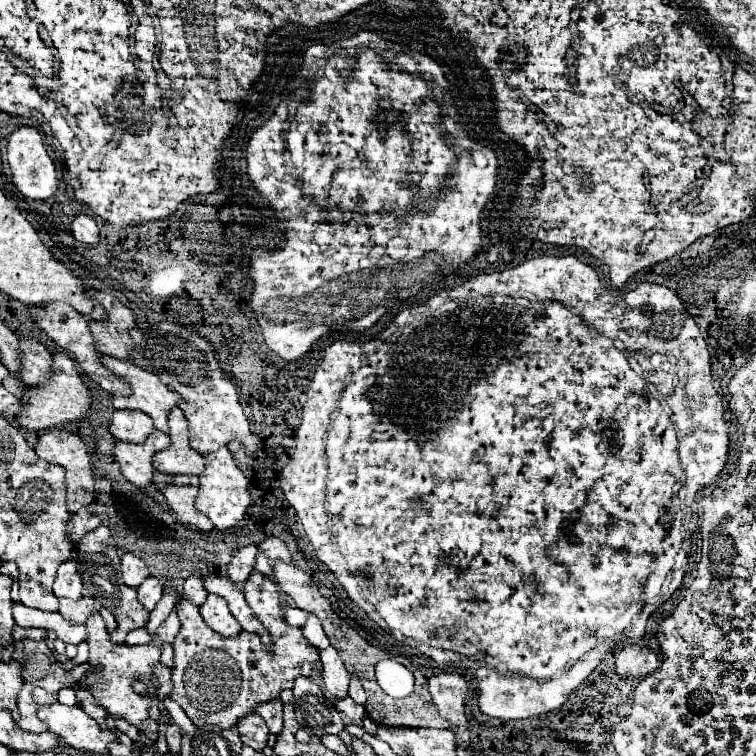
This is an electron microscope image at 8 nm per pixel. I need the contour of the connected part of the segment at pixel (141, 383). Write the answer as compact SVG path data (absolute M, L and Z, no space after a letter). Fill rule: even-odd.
M112 356L102 358L116 376L126 380L132 386L132 396L112 396L114 408L130 408L148 414L154 420L154 426L168 434L168 414L178 406L180 394L174 394L170 386L164 386L156 374L142 370L130 360L118 360Z

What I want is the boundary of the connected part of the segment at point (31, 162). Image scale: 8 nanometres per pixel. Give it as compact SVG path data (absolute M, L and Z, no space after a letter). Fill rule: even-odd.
M20 126L10 134L10 138L8 138L8 164L12 170L12 182L16 184L16 188L24 196L34 198L34 200L46 200L56 194L56 190L58 190L56 166L42 144L42 136L40 136L38 128Z

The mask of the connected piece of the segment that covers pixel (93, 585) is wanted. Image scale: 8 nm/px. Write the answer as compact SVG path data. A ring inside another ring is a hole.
M100 524L96 530L82 536L80 544L76 546L76 564L82 576L84 594L94 596L104 608L108 608L116 622L118 630L110 632L110 638L114 644L122 644L124 636L134 628L144 628L148 622L148 610L136 600L136 590L130 586L124 586L120 578L120 550L116 546L116 538L110 526Z

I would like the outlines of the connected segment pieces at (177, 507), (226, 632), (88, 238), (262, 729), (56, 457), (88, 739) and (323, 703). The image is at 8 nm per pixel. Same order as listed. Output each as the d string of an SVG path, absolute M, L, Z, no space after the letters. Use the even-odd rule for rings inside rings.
M169 484L162 490L162 500L158 500L158 502L162 502L168 510L174 510L174 514L180 518L180 522L188 522L188 526L196 526L196 530L216 530L214 524L204 514L200 514L200 510L196 510L196 506L194 506L196 494L198 494L198 488L196 486Z
M208 594L206 602L200 606L200 614L206 624L222 636L236 636L242 630L232 612L228 610L228 604L218 594Z
M84 212L74 214L72 218L72 234L78 242L84 244L96 244L98 242L98 226L92 216L86 216Z
M248 714L244 718L238 720L236 724L238 732L240 732L240 738L246 746L254 748L254 750L264 750L266 748L266 742L268 742L268 726L264 726L264 720L260 718L260 714Z
M52 428L44 434L40 434L38 444L36 444L36 454L40 458L44 458L50 464L60 464L66 468L66 506L68 512L78 512L80 508L88 506L94 500L94 478L92 478L92 464L90 464L90 456L86 450L86 444L80 440L78 434L66 432L66 430L58 430Z
M58 702L42 706L38 710L38 718L50 732L58 734L72 748L94 754L110 754L108 744L118 742L120 734L114 728L100 728L100 724L78 706L62 706Z
M296 678L294 682L294 712L296 720L312 736L338 734L344 730L344 722L336 706L322 694L312 678Z

